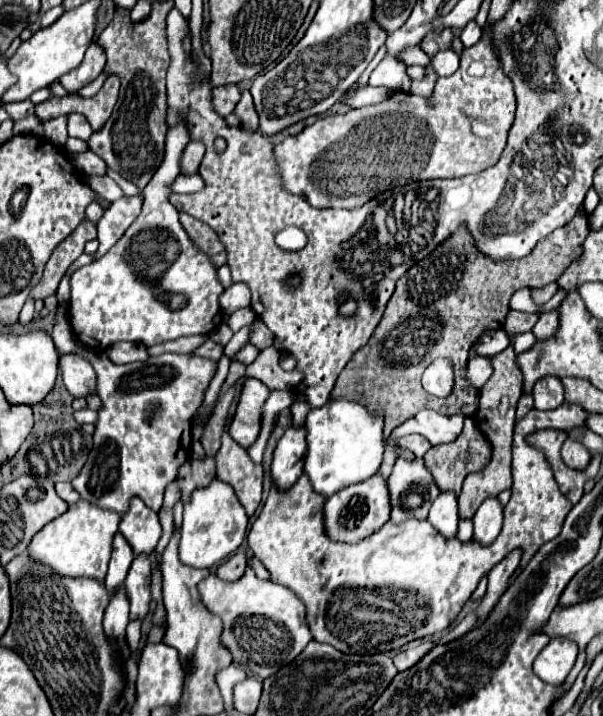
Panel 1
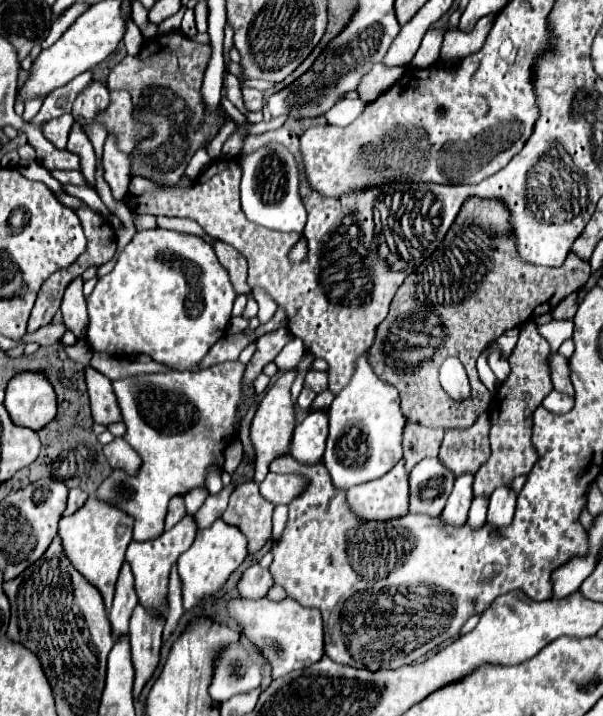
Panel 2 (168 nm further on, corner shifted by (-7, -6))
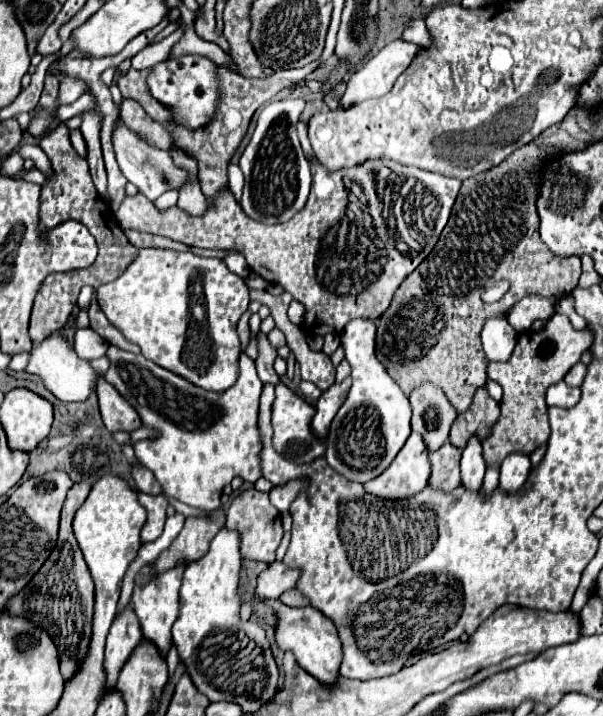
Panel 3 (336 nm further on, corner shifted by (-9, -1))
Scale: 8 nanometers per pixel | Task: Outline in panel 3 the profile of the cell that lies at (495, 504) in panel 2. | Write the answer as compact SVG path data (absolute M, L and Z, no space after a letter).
M509 454L503 462L501 462L501 480L499 480L499 488L505 492L517 492L523 482L527 480L531 470L531 460L527 454Z

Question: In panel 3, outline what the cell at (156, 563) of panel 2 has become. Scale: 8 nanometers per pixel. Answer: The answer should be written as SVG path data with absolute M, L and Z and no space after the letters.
M181 564L169 572L159 574L155 580L151 580L145 586L135 586L133 598L131 598L133 610L137 614L137 620L139 620L139 626L143 632L143 638L149 640L151 644L155 644L159 650L159 656L163 656L163 658L167 658L167 652L173 644L171 642L171 626L179 616L179 586L181 586L183 570L185 570L185 566Z

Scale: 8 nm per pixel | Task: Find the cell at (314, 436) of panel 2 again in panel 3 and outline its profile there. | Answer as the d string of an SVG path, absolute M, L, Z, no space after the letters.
M347 376L341 384L333 384L327 392L321 394L321 398L317 400L317 414L313 418L313 432L319 438L325 438L331 420L335 418L339 406L345 402L345 396L351 388L351 378Z

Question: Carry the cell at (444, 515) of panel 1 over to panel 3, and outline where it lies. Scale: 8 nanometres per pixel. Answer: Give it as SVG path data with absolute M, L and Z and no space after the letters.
M471 438L461 456L461 478L467 490L479 490L485 476L485 460L481 454L481 440Z

